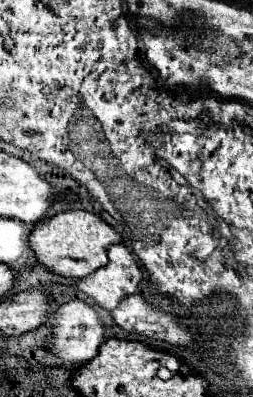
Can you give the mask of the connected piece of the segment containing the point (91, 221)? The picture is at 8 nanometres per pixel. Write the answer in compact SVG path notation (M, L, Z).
M63 211L35 225L33 235L29 235L29 245L35 249L35 257L55 273L65 277L87 277L101 269L107 261L107 251L111 245L123 243L123 237L107 221L89 211Z

